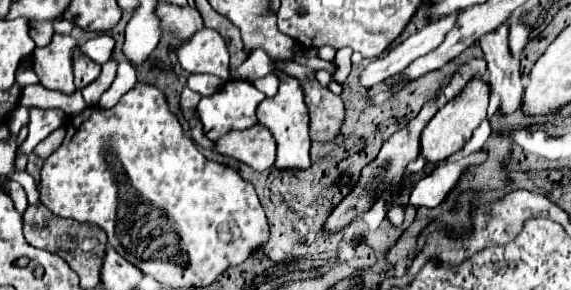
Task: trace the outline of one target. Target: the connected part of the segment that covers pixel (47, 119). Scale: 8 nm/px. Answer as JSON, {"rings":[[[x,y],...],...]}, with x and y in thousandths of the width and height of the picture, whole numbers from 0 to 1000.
{"rings":[[[51,369],[51,466],[37,493],[33,528],[54,534],[58,507],[75,486],[89,452],[110,434],[112,390],[105,376],[72,376],[72,369]]]}

